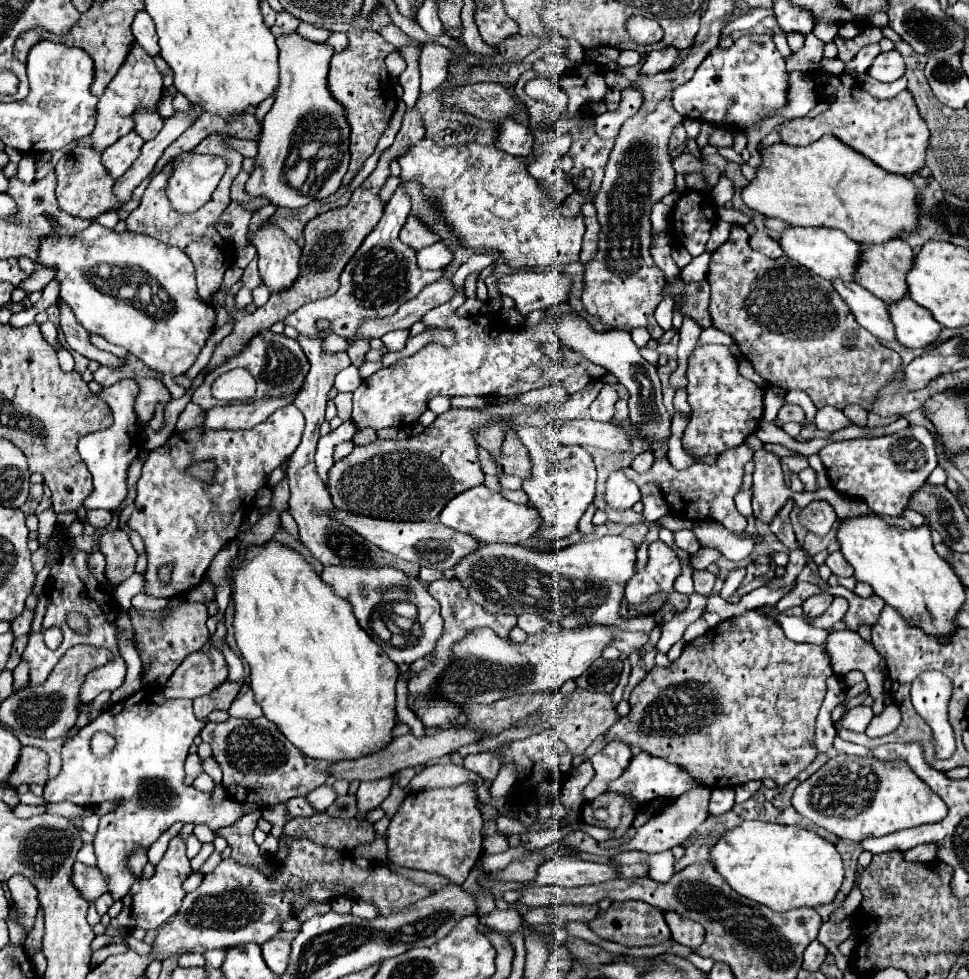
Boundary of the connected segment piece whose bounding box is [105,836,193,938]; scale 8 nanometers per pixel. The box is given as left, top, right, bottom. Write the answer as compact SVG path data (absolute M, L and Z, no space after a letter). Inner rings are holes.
M175 836L165 852L165 856L161 858L161 862L157 864L155 868L155 874L147 880L142 880L139 874L142 870L144 864L148 861L147 852L143 849L138 849L133 855L130 856L128 860L128 865L131 871L133 871L133 876L135 881L129 894L123 898L123 910L119 912L119 916L111 918L111 924L107 926L107 936L115 938L115 936L121 936L123 932L127 930L133 930L133 928L143 928L143 930L153 930L153 928L159 928L163 926L165 922L169 922L171 916L175 916L175 912L179 910L181 906L181 900L185 896L181 884L183 880L193 872L191 866L189 866L189 858L185 854L185 842Z

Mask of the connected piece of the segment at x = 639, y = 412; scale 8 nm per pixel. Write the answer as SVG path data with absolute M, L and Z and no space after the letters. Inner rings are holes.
M571 312L565 314L561 318L555 318L555 326L557 326L557 334L559 340L571 348L573 352L581 354L583 358L587 358L593 364L603 366L607 372L611 372L619 384L623 384L629 390L629 422L633 432L645 440L649 444L649 448L653 452L659 452L663 444L667 444L667 440L671 438L671 416L667 412L667 408L663 406L663 396L661 396L661 382L657 376L657 368L653 364L649 364L647 360L643 360L643 356L639 354L639 348L633 344L629 332L597 332L579 312Z

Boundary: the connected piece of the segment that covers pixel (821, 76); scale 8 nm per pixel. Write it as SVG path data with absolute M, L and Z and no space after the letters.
M815 72L813 76L817 98L827 102L829 108L815 118L793 118L781 124L781 140L793 146L807 146L825 134L833 134L843 144L863 154L879 168L893 174L913 174L925 164L925 148L929 144L929 128L919 114L915 98L909 90L899 92L895 98L879 100L857 84L855 76Z

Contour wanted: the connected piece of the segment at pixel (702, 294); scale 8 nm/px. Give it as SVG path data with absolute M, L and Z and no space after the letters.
M679 280L677 284L667 284L667 286L671 288L675 300L679 300L679 292L685 292L683 306L681 306L683 316L695 318L703 328L711 326L711 318L707 312L707 306L709 306L709 284L707 284L707 280L693 282L693 284L683 284Z

